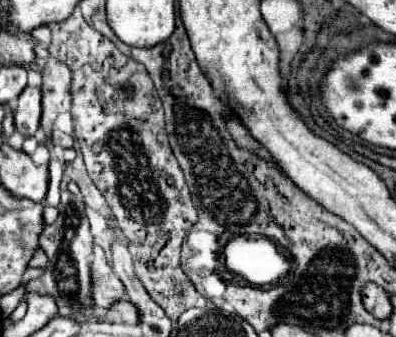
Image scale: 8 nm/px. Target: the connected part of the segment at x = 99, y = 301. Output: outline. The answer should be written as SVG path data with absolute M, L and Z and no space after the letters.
M94 245L94 261L92 261L92 303L96 307L110 307L114 301L124 297L124 285L108 267L104 257L104 249Z

